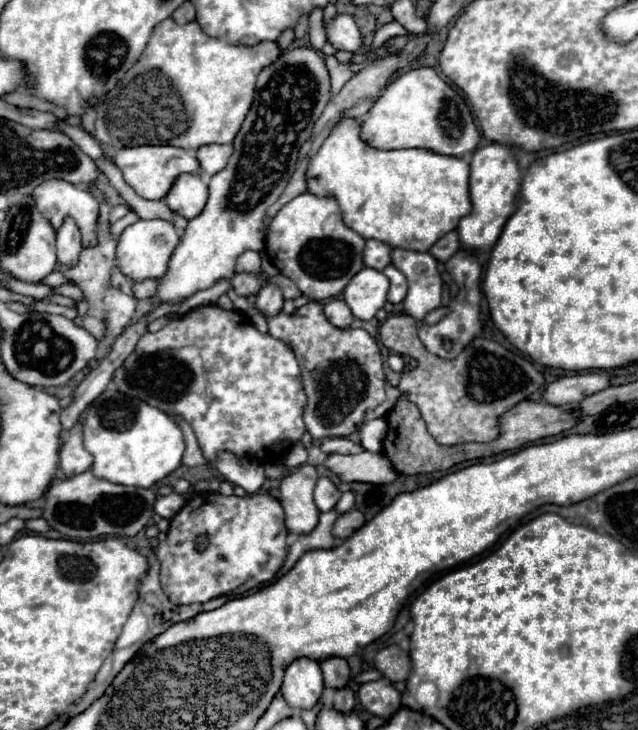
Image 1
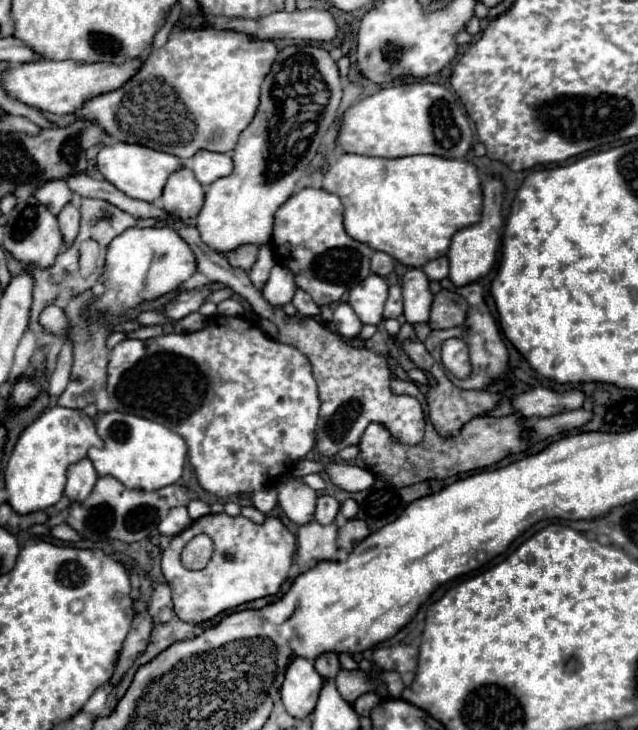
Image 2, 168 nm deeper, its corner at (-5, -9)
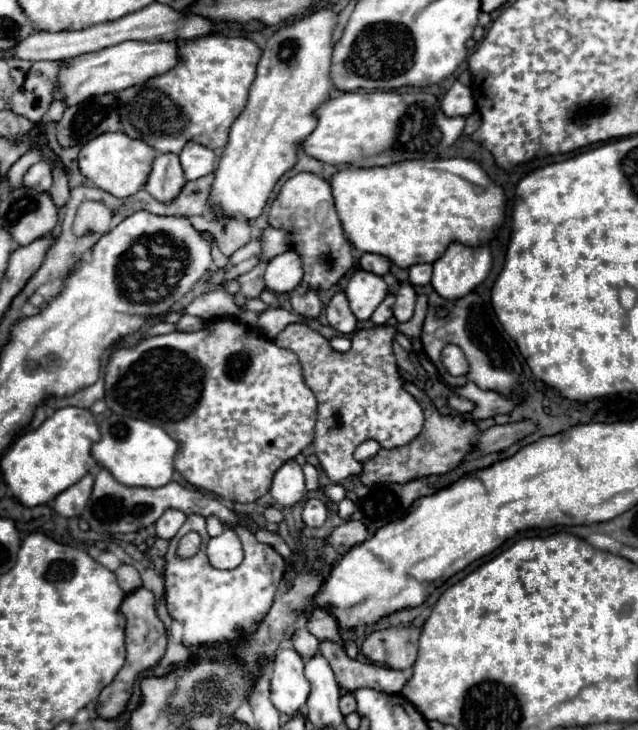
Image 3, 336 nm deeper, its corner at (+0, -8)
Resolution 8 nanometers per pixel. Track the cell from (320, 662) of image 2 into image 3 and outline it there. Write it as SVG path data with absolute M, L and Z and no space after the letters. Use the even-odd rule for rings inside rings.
M306 627L298 629L298 631L290 637L290 641L292 641L292 647L294 647L302 657L310 659L310 657L318 655L320 641L318 641L318 639L316 639L316 637L306 629Z

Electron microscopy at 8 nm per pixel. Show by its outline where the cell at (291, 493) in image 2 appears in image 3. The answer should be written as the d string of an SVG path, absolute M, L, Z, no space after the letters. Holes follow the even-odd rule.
M296 461L284 463L272 481L270 495L274 497L276 503L282 507L294 507L296 503L306 499L306 483L304 483L304 473L302 467Z

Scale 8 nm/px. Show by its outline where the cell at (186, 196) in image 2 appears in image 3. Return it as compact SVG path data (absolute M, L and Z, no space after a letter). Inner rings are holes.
M164 153L156 157L144 189L160 203L172 203L182 193L184 185L186 185L186 177L178 155Z

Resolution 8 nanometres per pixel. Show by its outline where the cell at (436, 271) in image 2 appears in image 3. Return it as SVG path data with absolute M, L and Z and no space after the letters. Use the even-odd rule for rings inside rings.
M422 263L422 265L412 265L410 267L410 283L412 285L426 285L432 279L432 265Z

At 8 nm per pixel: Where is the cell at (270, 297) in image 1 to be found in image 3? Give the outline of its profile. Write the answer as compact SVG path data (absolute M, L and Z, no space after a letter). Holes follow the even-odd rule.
M286 251L272 261L268 261L266 273L264 273L264 283L266 289L274 293L290 293L294 287L298 287L302 281L302 269L300 269L300 259L296 253Z

